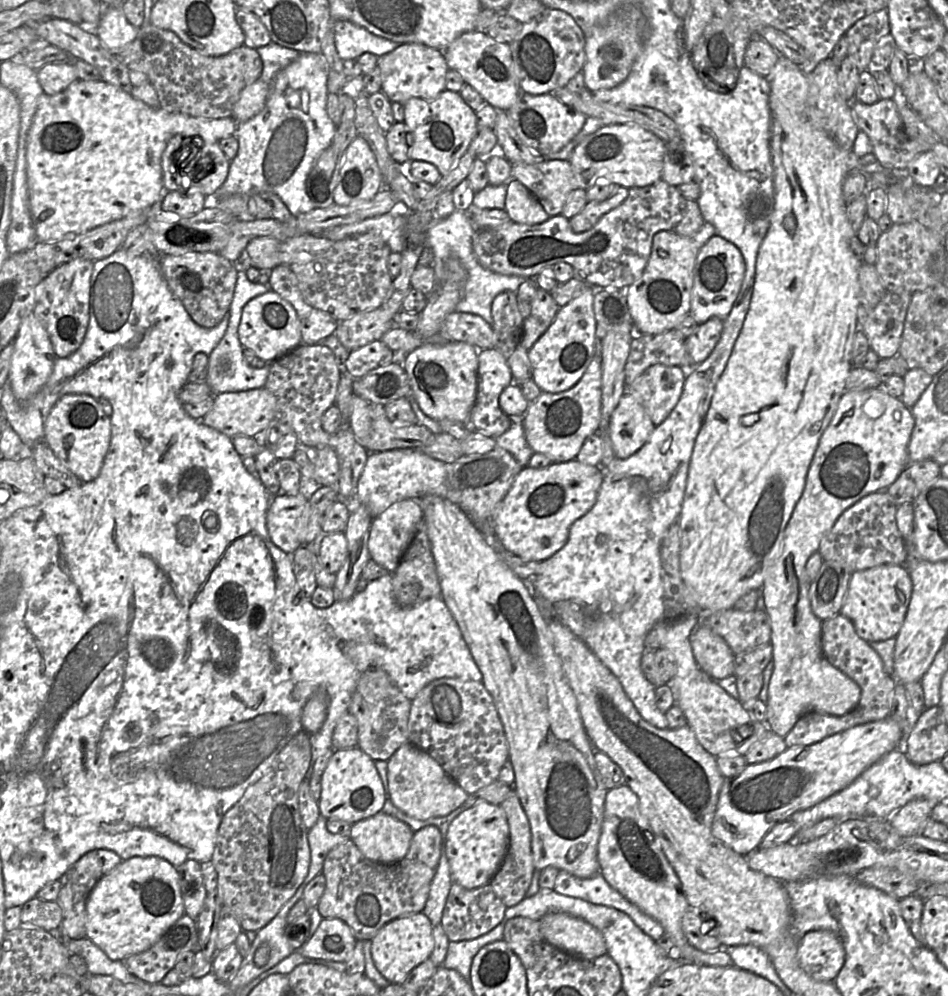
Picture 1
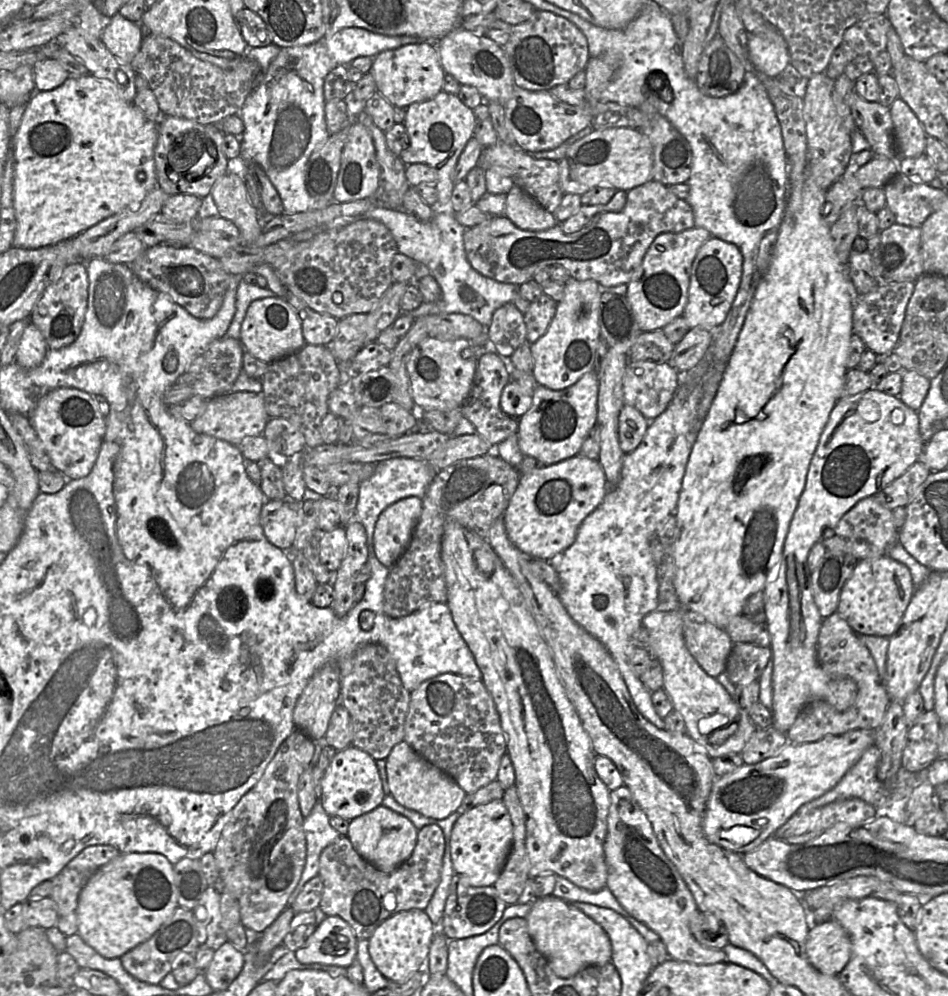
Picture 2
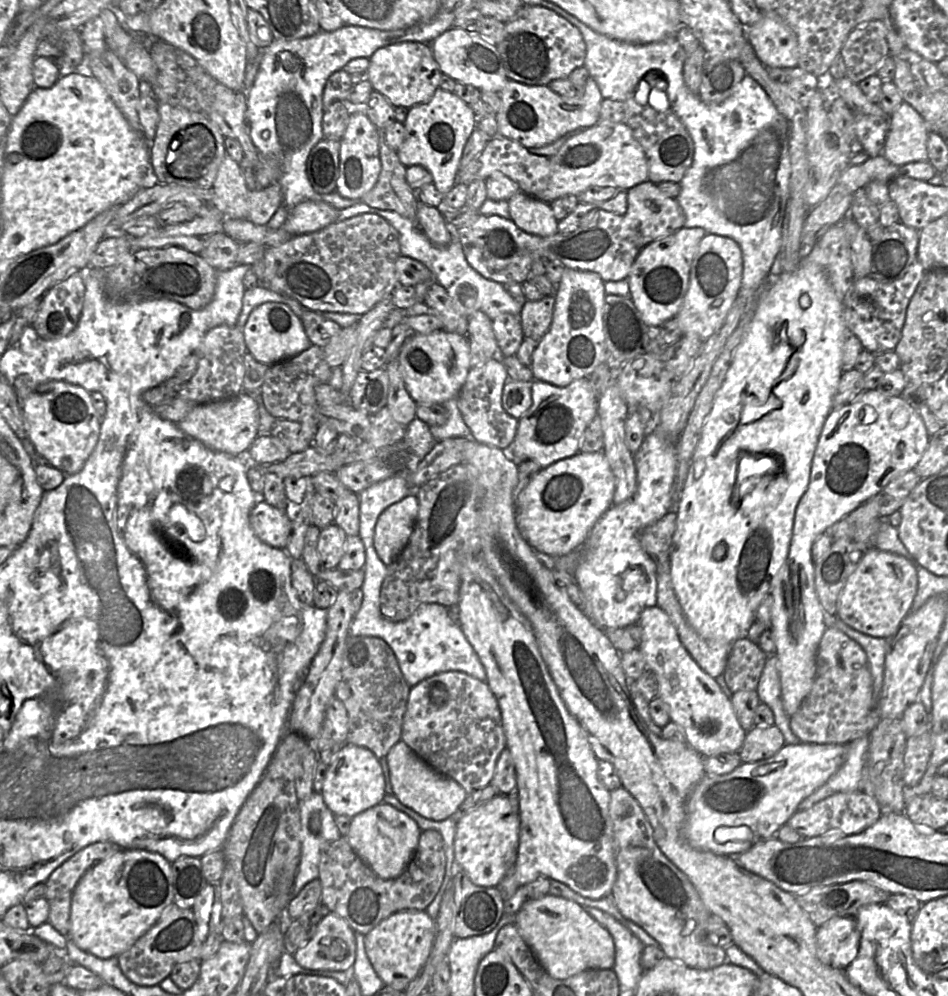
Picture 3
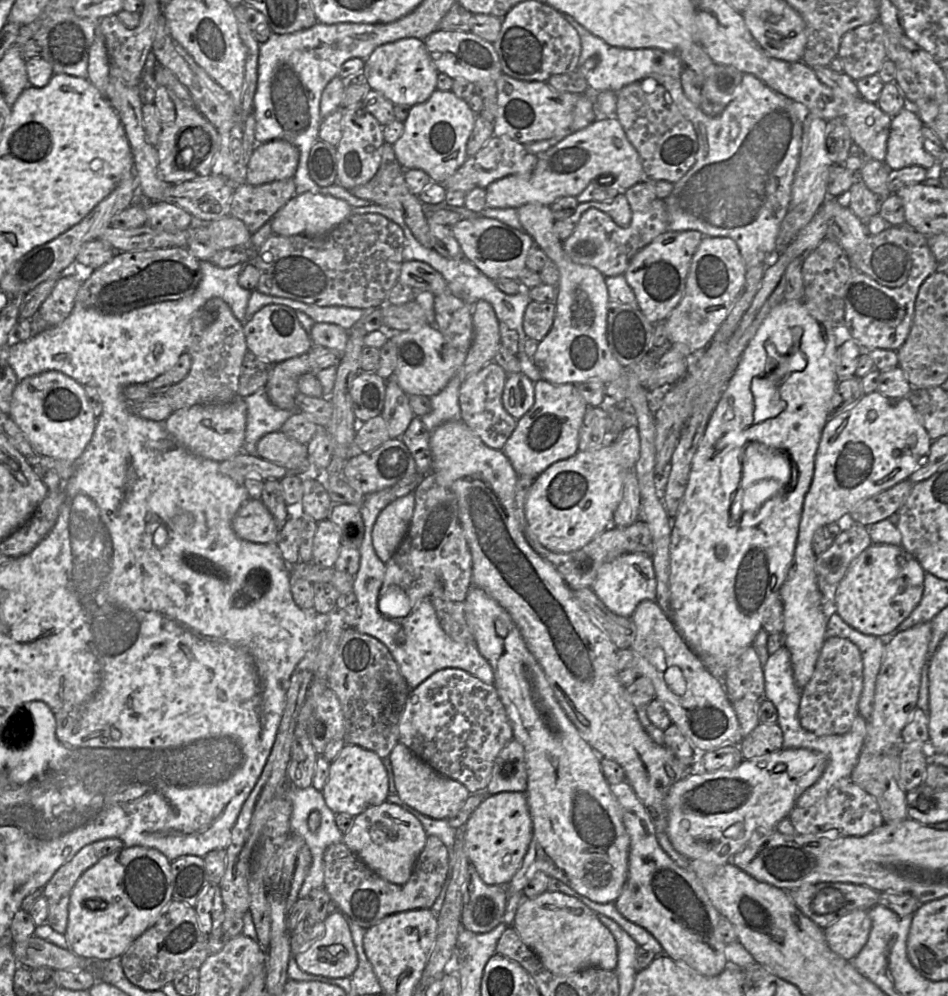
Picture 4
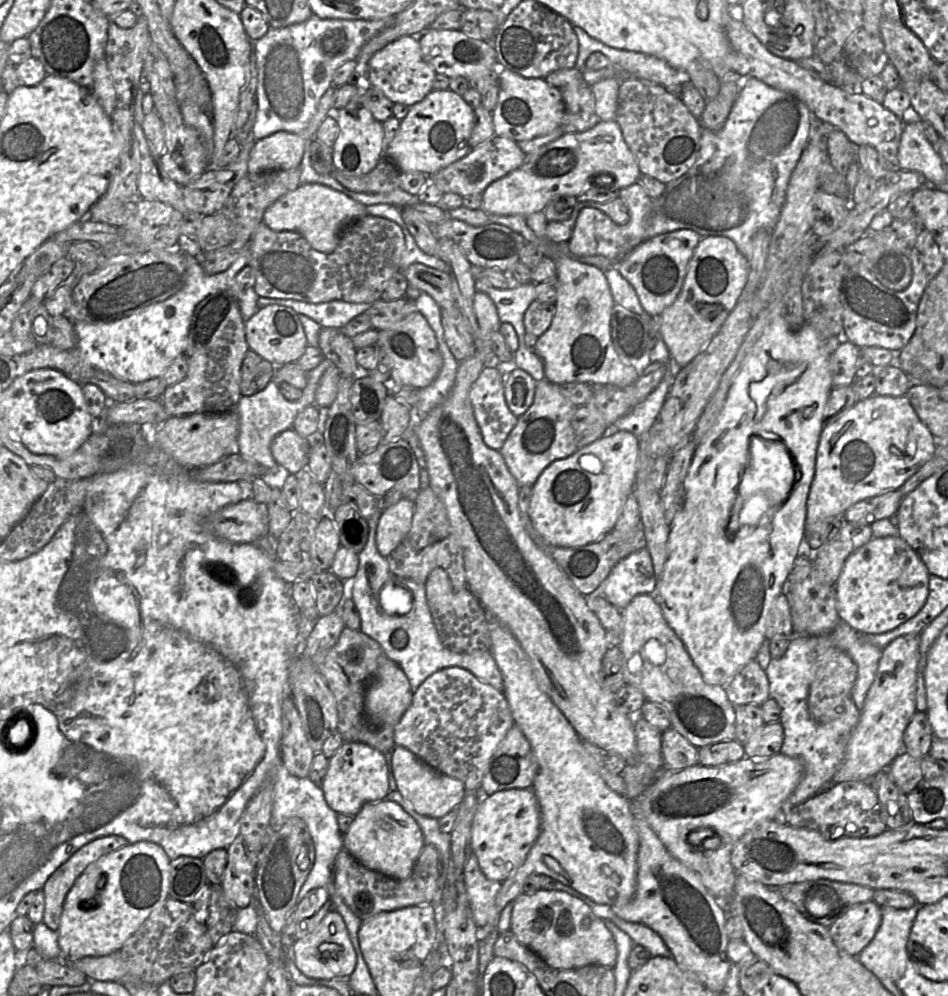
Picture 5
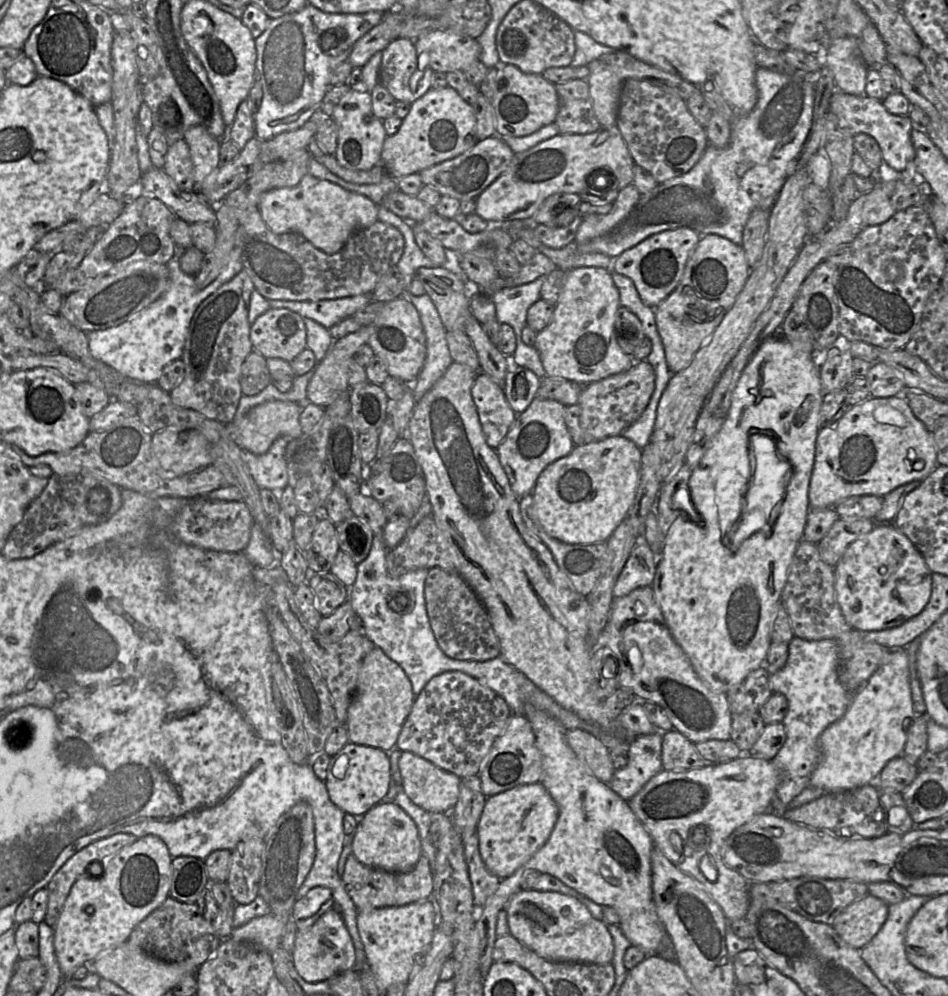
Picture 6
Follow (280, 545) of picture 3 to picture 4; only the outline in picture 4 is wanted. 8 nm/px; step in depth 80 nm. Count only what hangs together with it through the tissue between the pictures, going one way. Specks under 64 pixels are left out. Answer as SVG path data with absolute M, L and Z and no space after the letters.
M248 499L232 520L235 534L246 541L275 544L280 527L262 500Z

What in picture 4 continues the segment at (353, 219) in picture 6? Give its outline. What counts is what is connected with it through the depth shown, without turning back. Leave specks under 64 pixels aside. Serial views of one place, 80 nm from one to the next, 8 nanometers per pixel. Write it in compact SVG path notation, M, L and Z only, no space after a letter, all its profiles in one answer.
M305 192L294 195L270 220L273 234L280 236L304 235L321 237L327 235L336 226L352 214L352 207L344 200L327 194Z

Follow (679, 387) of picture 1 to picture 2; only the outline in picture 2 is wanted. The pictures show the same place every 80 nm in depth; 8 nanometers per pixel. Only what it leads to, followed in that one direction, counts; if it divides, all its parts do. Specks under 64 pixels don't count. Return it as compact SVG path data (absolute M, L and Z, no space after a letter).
M628 361L623 376L624 402L652 421L673 400L681 377L667 362Z

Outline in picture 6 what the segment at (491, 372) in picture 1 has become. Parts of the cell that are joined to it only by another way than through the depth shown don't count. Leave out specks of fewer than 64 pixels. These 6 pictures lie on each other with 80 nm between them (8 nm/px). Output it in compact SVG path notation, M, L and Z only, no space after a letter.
M477 373L471 395L485 441L489 447L496 450L514 424L517 414L506 400L503 385L485 373Z

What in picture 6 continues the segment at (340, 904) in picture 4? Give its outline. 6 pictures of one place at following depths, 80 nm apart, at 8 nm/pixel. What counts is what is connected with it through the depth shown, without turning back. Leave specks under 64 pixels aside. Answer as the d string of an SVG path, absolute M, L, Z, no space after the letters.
M421 854L416 865L405 873L393 873L360 863L354 855L349 855L341 875L345 890L356 908L372 910L383 907L402 906L420 900L427 900L433 891L432 869L428 858Z

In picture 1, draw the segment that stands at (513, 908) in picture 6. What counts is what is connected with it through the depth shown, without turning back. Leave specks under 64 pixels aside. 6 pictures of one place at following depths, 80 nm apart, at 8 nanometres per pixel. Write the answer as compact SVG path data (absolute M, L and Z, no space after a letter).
M555 912L544 915L538 922L545 940L573 957L593 960L607 953L601 932L580 918Z

